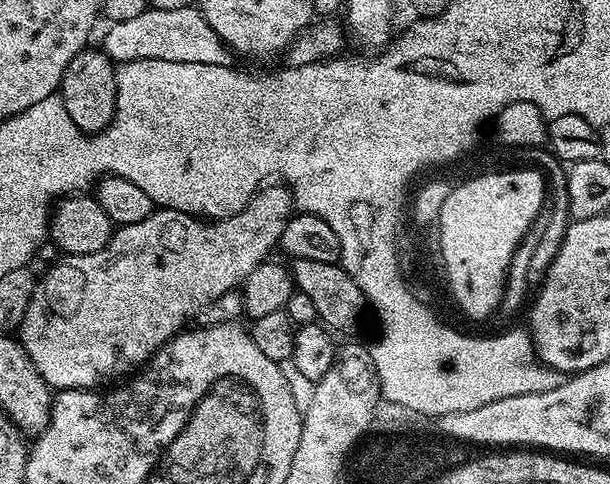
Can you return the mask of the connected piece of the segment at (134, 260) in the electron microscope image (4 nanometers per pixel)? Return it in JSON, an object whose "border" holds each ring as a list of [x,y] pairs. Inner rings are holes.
{"border":[[[269,183],[258,189],[257,194],[250,199],[248,205],[230,217],[202,219],[193,217],[190,213],[158,208],[150,217],[143,219],[143,223],[120,226],[107,243],[107,247],[103,247],[103,251],[95,251],[91,255],[79,255],[78,257],[65,255],[50,264],[42,277],[40,274],[35,291],[31,295],[31,303],[27,303],[27,315],[23,315],[23,323],[19,330],[21,345],[27,351],[31,363],[37,368],[39,375],[43,375],[45,384],[49,386],[50,390],[96,389],[102,384],[100,381],[104,377],[117,377],[120,373],[132,374],[138,367],[144,366],[145,362],[158,349],[162,349],[168,341],[172,341],[178,333],[182,332],[196,318],[197,313],[203,311],[203,307],[207,307],[207,303],[211,303],[211,299],[219,299],[219,295],[223,295],[227,290],[244,286],[247,275],[251,275],[251,271],[255,271],[255,267],[259,267],[266,261],[272,254],[269,253],[272,249],[276,250],[280,246],[283,227],[287,227],[287,223],[295,212],[293,195],[289,191],[289,186],[284,183],[273,184]]]}

